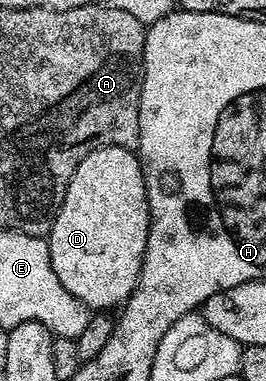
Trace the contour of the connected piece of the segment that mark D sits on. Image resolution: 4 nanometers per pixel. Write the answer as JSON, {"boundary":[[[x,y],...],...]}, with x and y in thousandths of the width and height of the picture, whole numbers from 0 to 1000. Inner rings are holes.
{"boundary":[[[380,386],[320,407],[259,470],[244,522],[169,625],[229,753],[342,816],[459,803],[530,722],[564,583],[519,409],[455,386]]]}

